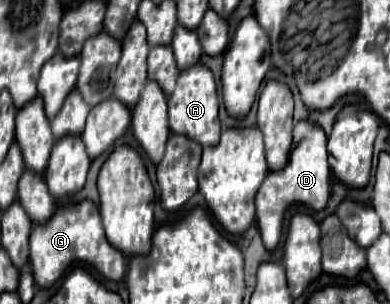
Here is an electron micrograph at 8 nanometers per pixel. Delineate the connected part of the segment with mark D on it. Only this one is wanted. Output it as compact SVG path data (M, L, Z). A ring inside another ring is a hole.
M311 127L307 129L305 139L291 151L285 169L271 171L257 193L257 199L255 199L257 227L261 231L267 251L275 251L275 247L279 245L283 235L281 229L283 229L285 211L291 205L301 203L315 211L321 211L327 207L329 193L331 193L331 169L327 163L327 135L323 133L321 127Z

